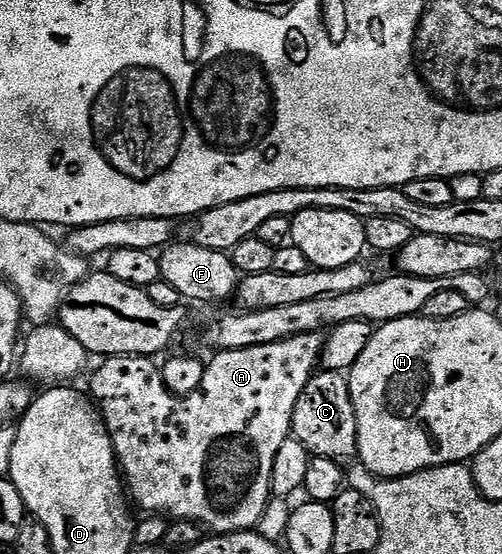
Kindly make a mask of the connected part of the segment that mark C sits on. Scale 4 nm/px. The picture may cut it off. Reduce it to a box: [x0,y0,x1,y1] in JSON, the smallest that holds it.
[291,370,357,462]

